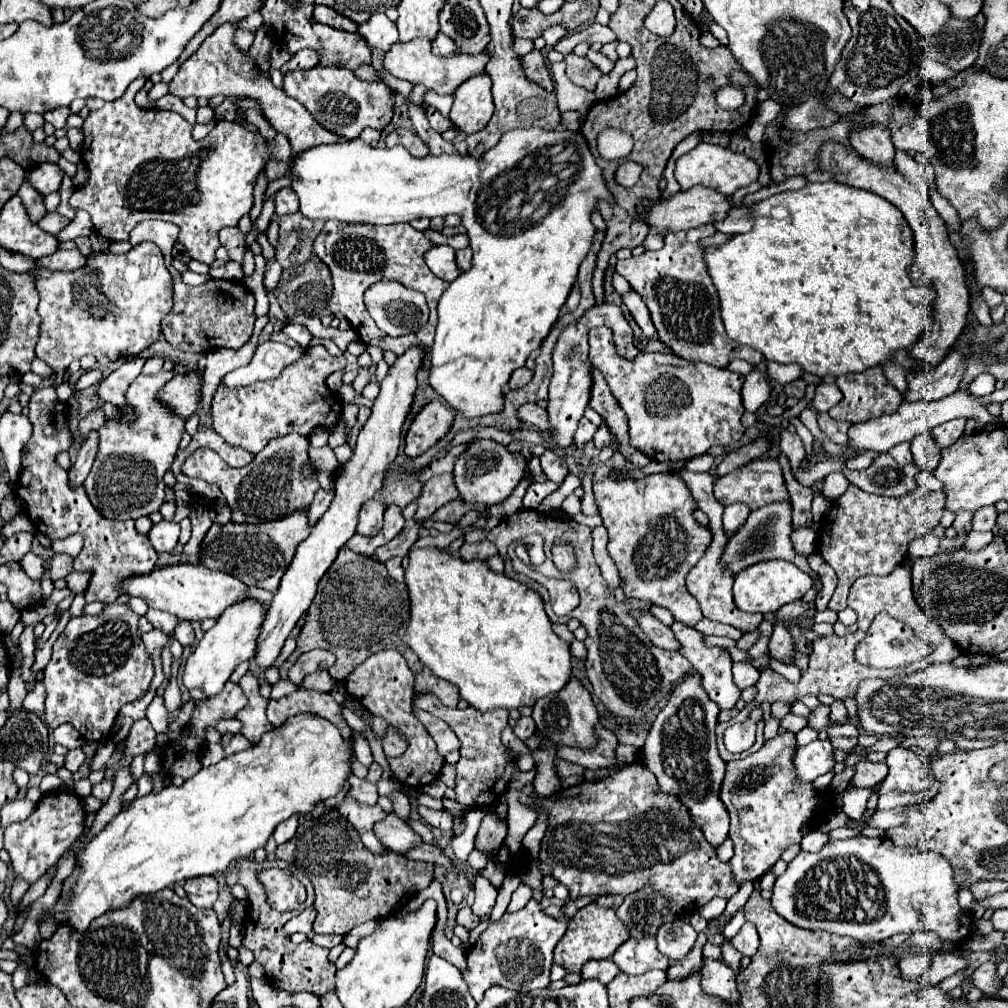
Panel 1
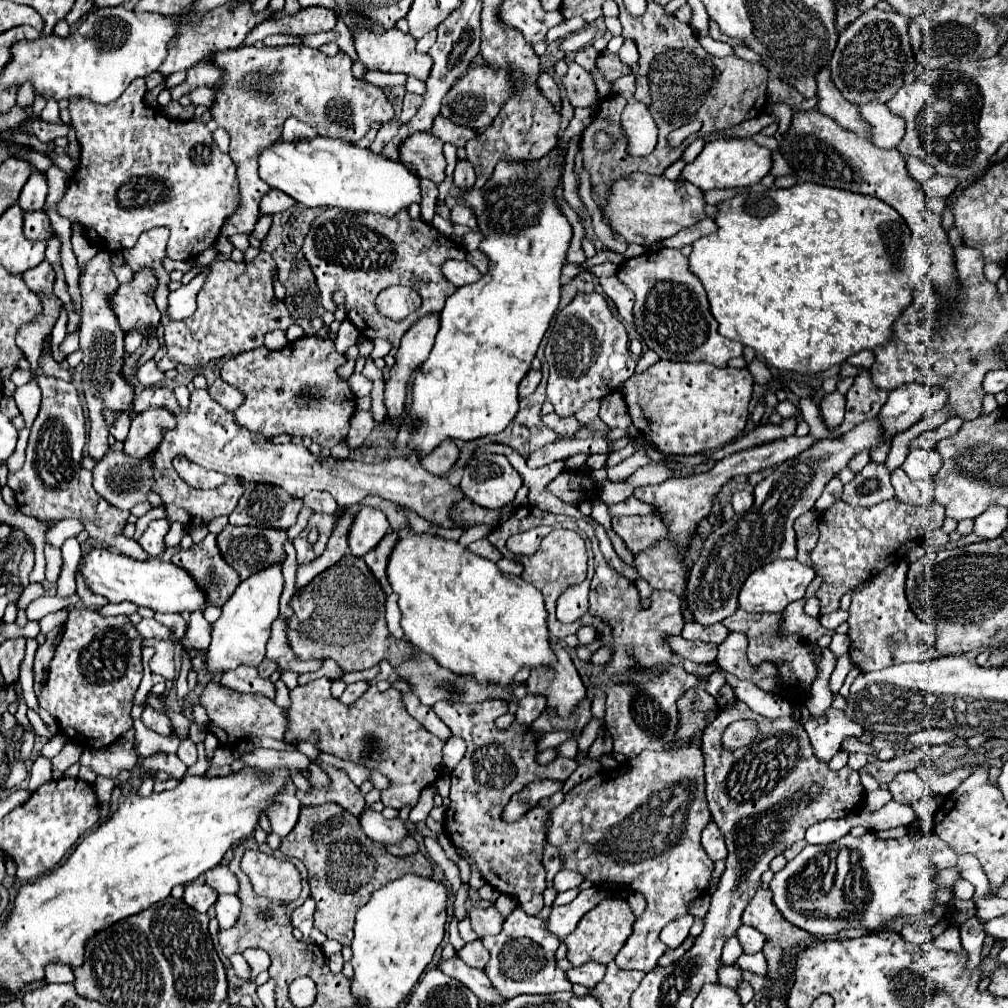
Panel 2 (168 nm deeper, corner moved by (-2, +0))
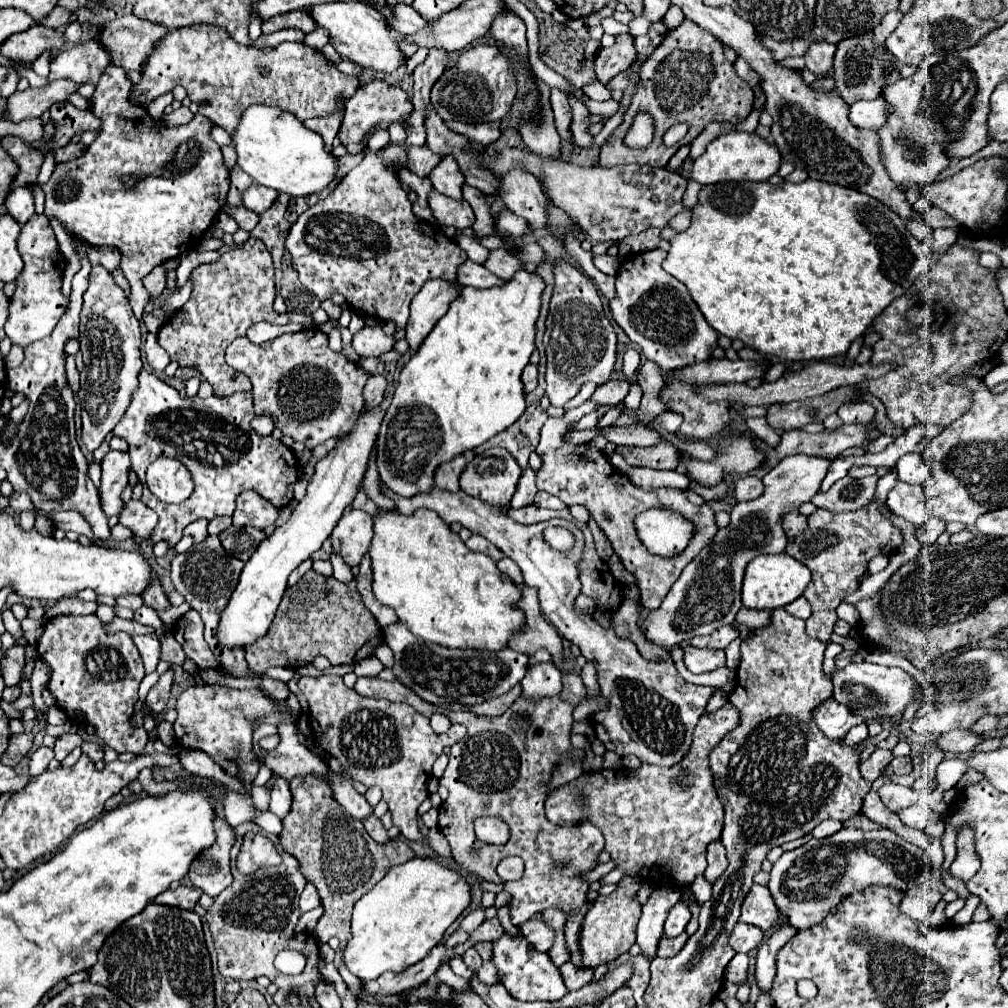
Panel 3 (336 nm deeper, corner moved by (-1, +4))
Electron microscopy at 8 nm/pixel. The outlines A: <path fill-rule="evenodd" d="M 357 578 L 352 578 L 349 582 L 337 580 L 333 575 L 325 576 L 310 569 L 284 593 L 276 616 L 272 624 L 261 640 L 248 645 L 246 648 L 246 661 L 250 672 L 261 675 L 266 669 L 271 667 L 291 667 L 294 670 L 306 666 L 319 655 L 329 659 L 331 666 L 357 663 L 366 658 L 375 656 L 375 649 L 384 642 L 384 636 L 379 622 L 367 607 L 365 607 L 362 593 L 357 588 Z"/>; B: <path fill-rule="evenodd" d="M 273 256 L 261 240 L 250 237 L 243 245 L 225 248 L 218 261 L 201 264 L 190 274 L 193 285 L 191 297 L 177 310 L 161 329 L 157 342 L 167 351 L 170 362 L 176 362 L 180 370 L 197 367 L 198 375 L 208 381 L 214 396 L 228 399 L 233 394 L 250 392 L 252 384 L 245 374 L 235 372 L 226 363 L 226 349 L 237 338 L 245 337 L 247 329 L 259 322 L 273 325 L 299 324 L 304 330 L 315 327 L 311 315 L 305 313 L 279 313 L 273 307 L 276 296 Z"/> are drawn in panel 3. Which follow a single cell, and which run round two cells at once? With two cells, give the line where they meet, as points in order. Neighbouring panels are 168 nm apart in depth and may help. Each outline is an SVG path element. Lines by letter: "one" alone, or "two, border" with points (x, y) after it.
A: one
B: one

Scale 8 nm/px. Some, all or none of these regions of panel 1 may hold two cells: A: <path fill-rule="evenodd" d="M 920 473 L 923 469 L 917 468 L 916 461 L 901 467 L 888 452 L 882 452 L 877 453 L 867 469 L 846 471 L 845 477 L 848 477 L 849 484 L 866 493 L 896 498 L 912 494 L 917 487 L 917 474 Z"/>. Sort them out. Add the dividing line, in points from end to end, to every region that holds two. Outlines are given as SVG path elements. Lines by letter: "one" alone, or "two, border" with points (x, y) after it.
A: one

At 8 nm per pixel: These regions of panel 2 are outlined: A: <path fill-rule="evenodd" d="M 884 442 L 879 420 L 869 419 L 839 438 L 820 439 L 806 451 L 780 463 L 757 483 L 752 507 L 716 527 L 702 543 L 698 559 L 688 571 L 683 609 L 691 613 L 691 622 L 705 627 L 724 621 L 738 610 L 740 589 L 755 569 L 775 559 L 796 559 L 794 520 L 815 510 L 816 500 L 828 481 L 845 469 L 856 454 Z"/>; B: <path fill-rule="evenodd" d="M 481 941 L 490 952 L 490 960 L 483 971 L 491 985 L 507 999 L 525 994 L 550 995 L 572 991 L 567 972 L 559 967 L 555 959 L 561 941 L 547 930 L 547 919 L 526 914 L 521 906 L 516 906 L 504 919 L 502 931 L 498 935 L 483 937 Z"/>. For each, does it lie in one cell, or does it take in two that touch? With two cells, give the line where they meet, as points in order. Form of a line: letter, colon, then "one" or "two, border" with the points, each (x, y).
A: one
B: one

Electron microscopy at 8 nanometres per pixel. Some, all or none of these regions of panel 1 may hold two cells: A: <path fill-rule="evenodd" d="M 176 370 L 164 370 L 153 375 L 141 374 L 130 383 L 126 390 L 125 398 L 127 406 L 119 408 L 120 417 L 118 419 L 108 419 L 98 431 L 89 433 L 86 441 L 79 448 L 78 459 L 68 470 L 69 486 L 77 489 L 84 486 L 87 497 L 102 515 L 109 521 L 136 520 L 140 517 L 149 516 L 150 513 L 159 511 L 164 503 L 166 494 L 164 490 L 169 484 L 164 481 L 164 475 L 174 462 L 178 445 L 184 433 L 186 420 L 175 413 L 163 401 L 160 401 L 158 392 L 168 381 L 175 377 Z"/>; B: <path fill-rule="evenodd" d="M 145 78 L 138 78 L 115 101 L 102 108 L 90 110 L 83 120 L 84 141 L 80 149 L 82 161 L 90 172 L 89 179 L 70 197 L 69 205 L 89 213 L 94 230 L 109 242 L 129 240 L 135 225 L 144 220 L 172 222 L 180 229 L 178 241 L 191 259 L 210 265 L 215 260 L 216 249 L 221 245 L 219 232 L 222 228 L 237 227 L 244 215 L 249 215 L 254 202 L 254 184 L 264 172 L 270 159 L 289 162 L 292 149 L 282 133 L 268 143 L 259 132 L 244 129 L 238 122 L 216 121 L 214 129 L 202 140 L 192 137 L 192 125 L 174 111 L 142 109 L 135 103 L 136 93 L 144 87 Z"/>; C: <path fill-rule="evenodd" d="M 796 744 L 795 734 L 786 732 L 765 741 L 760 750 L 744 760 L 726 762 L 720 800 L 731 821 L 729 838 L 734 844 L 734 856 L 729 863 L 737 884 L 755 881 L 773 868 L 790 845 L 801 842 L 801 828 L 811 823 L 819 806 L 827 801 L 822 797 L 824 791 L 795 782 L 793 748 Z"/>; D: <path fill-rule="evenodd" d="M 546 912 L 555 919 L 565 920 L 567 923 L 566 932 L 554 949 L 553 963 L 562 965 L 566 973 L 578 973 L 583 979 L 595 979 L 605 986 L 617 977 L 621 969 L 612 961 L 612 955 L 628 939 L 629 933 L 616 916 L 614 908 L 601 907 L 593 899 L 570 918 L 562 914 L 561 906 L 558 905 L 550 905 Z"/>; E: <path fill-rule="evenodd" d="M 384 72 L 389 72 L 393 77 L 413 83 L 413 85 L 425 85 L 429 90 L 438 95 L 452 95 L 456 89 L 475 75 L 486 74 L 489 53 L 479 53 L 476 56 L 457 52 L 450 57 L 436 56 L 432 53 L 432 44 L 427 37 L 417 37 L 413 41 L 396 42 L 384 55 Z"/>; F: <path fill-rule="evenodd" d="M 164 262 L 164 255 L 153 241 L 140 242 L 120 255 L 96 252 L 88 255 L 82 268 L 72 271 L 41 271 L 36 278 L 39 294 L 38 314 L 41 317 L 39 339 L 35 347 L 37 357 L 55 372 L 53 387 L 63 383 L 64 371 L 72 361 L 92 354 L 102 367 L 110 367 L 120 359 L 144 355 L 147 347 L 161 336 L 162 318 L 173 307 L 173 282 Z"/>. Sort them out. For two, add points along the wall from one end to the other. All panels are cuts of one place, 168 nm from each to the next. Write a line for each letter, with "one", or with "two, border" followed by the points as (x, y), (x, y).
A: two, border (97, 431), (96, 452), (92, 466), (85, 478), (84, 486)
B: one
C: one
D: two, border (611, 958), (591, 959), (580, 969), (581, 973)
E: one
F: one

